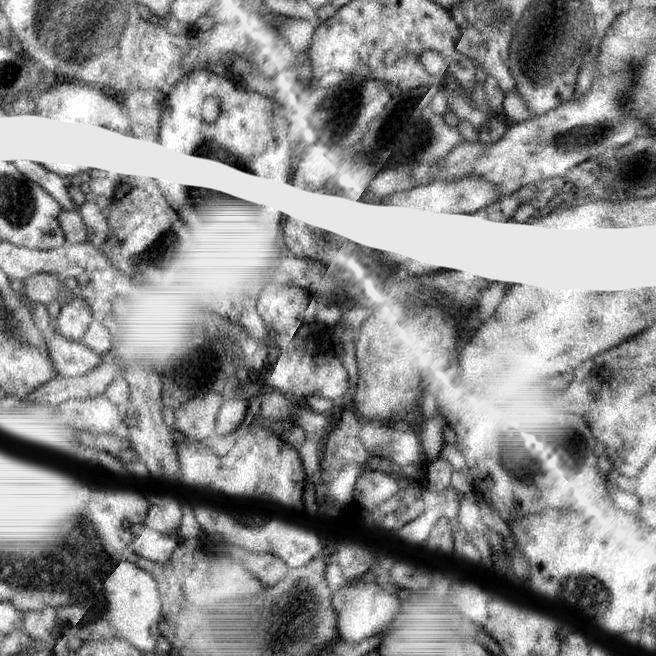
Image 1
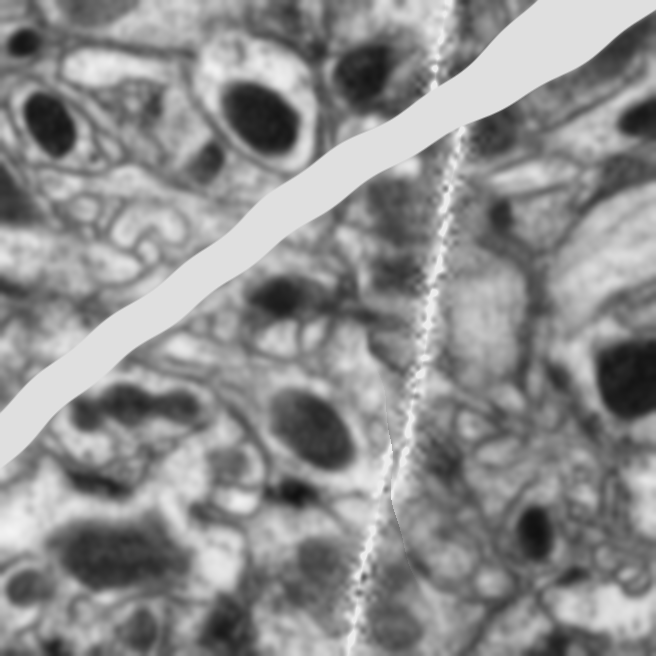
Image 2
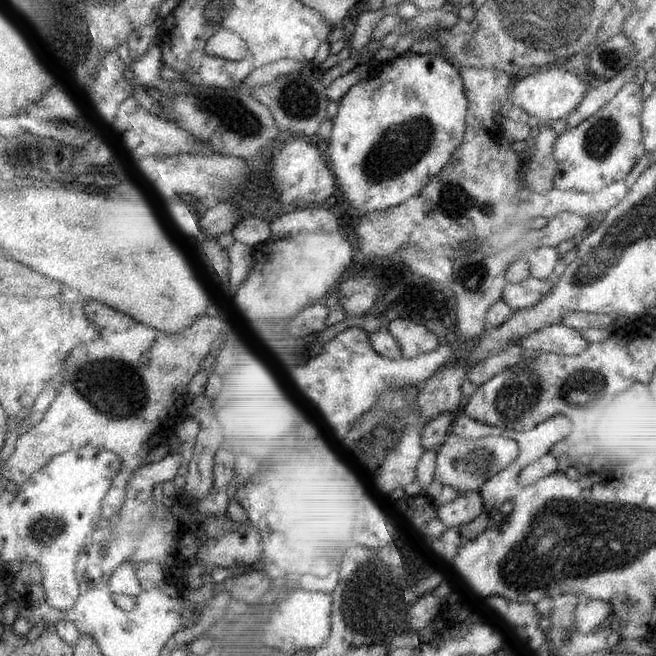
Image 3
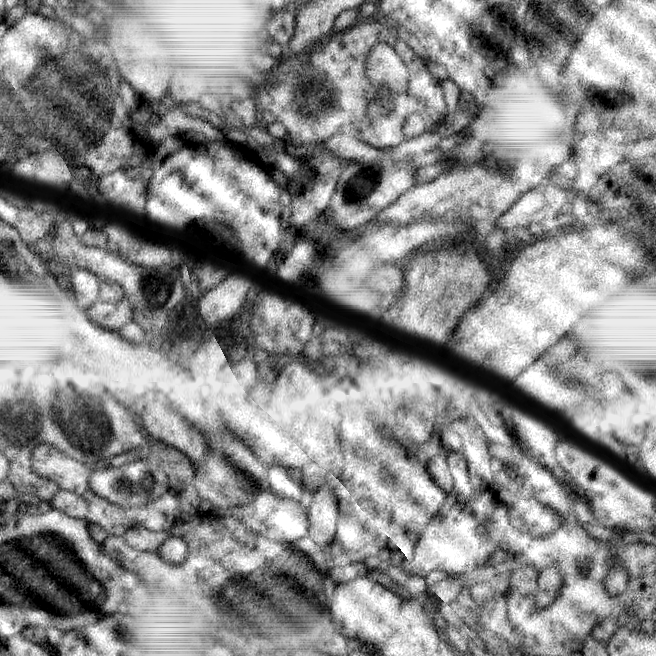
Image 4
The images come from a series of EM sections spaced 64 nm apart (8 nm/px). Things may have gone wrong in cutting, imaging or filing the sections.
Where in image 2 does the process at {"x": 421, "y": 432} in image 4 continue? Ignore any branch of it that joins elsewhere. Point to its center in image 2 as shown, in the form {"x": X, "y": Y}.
{"x": 469, "y": 426}

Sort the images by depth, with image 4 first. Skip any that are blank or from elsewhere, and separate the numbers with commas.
4, 3, 1, 2

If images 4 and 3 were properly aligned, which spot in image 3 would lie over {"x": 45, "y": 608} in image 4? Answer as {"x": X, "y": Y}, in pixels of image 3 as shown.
{"x": 561, "y": 574}

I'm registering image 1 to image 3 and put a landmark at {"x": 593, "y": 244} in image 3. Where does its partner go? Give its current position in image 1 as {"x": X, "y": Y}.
{"x": 22, "y": 310}

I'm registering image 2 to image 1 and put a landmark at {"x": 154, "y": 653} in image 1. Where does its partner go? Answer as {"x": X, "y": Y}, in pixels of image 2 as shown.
{"x": 245, "y": 596}

